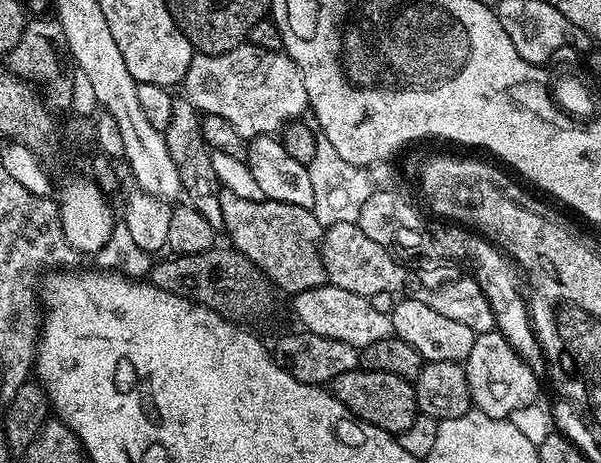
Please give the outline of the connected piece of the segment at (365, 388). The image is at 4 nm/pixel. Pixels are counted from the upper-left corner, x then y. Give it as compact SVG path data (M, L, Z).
M358 366L349 372L337 375L332 380L331 392L356 418L383 428L394 436L406 431L419 413L412 381L389 372L375 372Z

